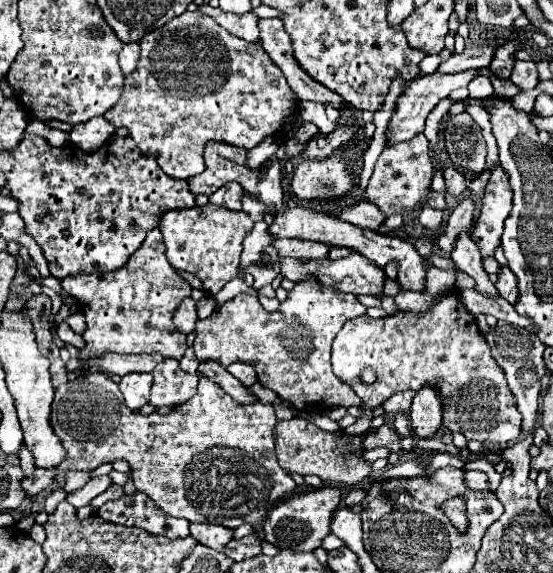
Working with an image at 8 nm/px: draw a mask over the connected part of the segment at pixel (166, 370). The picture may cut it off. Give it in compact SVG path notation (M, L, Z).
M163 359L153 369L151 399L153 407L175 407L191 399L197 391L197 375L189 375L179 367L177 359Z

